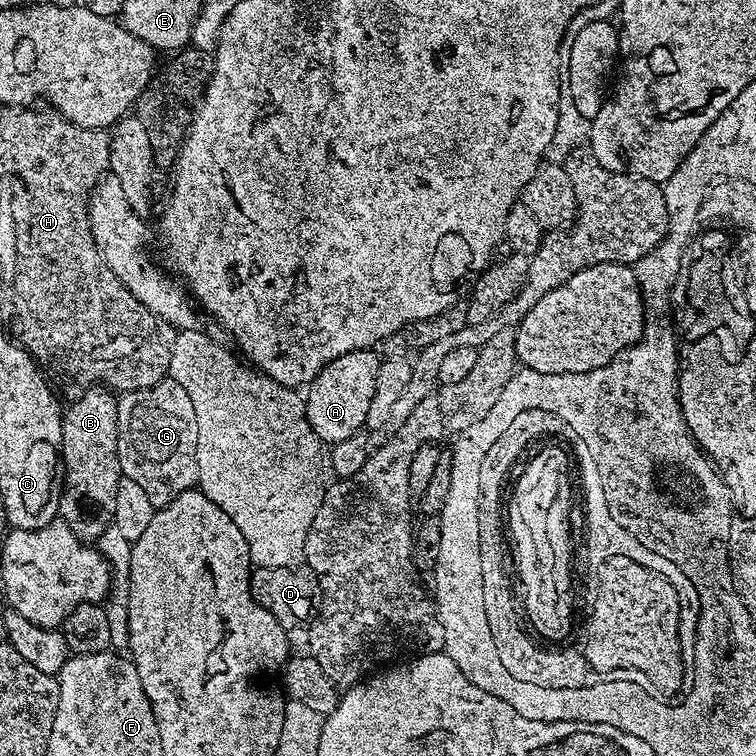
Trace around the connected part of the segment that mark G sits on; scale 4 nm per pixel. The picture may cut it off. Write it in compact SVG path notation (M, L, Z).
M165 378L154 386L146 386L142 390L123 393L117 399L116 405L118 406L118 462L120 463L121 477L130 482L138 482L138 486L142 486L142 490L146 490L150 502L157 506L169 504L171 500L178 498L178 494L193 491L199 485L200 479L198 478L198 418L194 418L194 402L190 402L190 394L186 394L186 390L182 390L182 386L178 386L178 382Z

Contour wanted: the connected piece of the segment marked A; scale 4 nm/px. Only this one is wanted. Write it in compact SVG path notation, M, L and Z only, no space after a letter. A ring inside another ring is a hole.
M370 348L354 350L334 358L307 385L306 418L316 437L325 445L331 446L350 438L366 425L366 414L370 414L370 401L374 399L374 386L378 383L379 355Z

